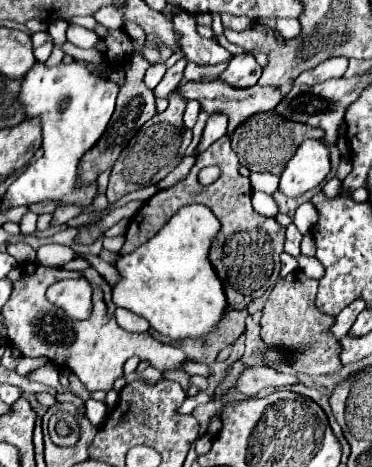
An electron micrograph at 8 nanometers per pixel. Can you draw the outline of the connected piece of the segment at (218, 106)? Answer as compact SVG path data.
M186 82L180 86L180 94L184 94L184 98L196 98L202 104L202 110L206 110L208 114L224 114L228 116L228 136L232 136L232 132L246 122L250 116L260 114L260 112L268 112L274 110L274 106L280 102L280 96L284 96L278 88L264 88L264 86L250 86L250 88L234 88L226 82Z

